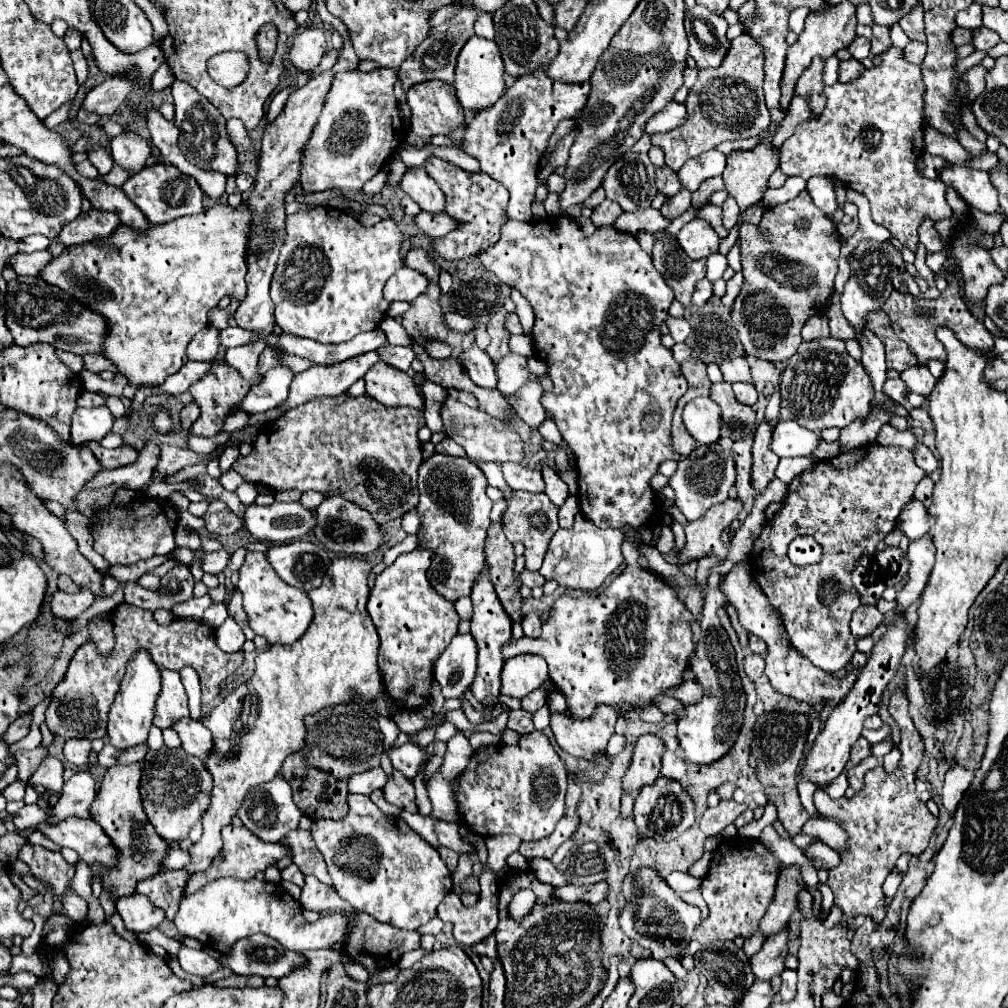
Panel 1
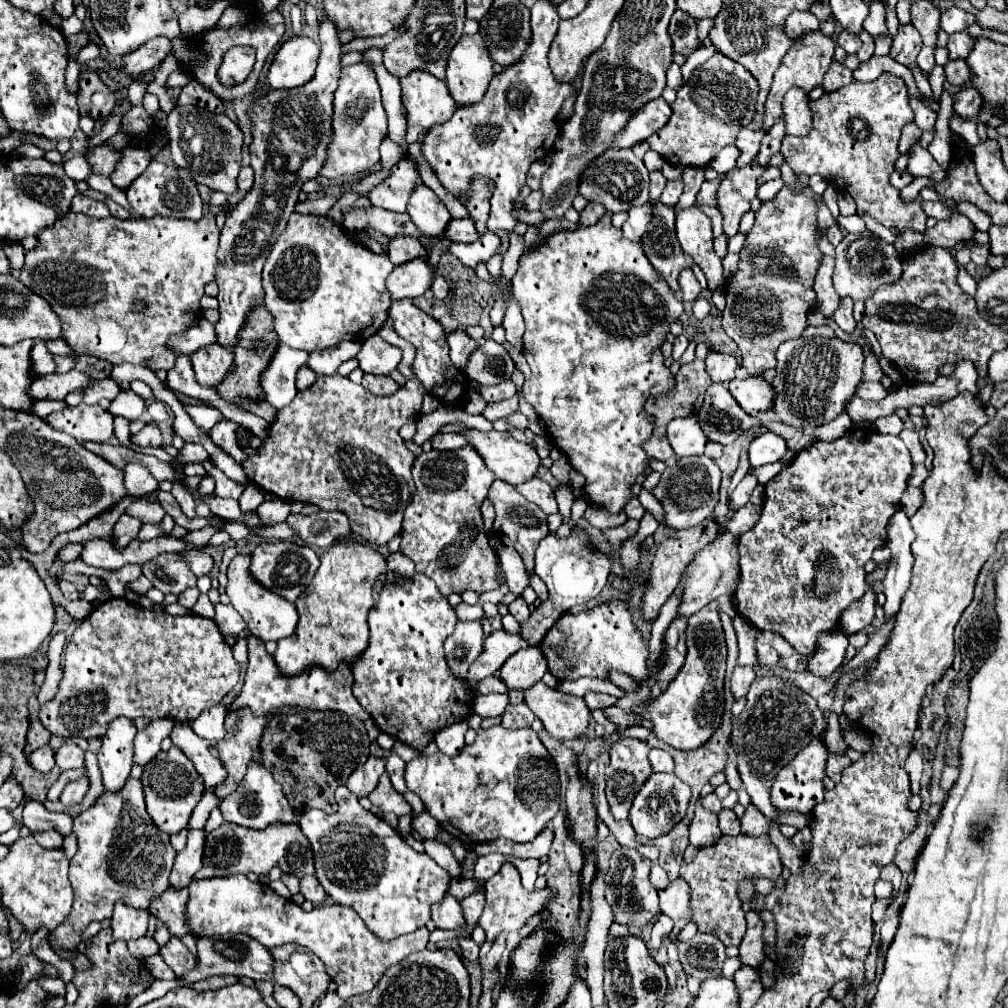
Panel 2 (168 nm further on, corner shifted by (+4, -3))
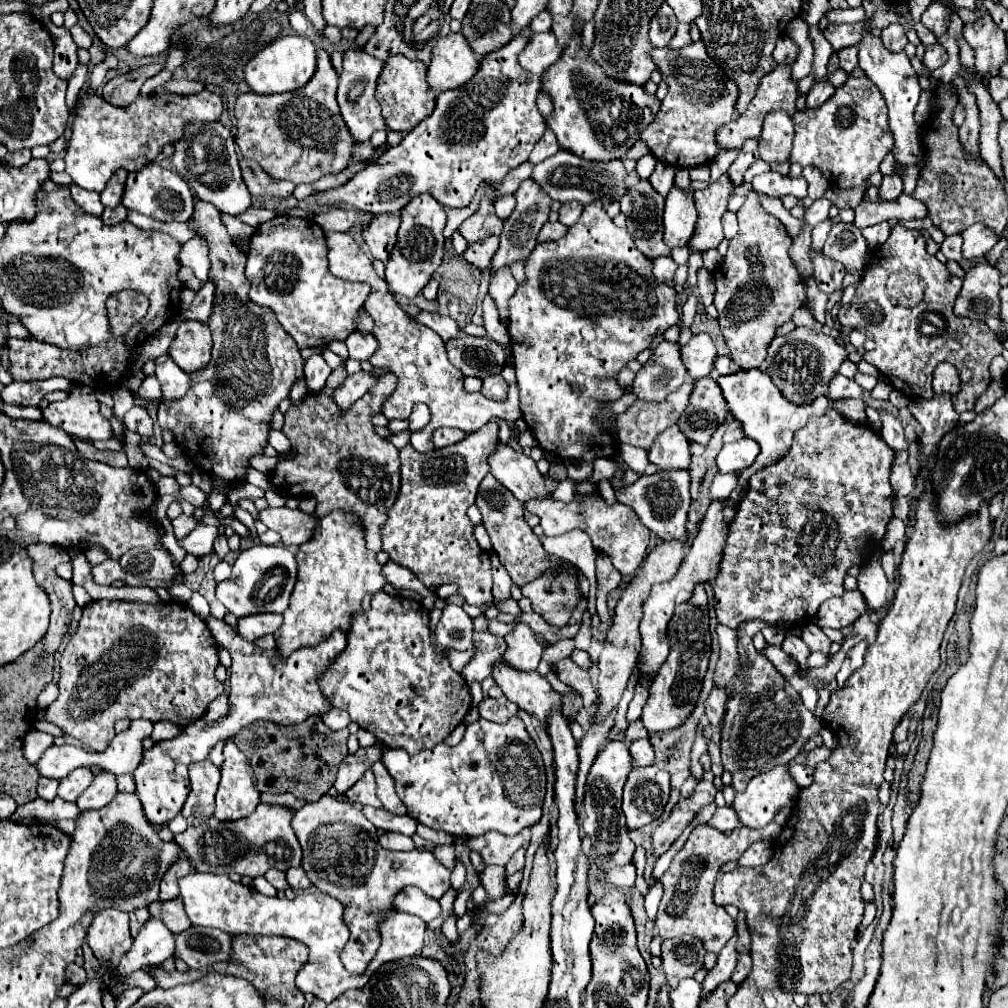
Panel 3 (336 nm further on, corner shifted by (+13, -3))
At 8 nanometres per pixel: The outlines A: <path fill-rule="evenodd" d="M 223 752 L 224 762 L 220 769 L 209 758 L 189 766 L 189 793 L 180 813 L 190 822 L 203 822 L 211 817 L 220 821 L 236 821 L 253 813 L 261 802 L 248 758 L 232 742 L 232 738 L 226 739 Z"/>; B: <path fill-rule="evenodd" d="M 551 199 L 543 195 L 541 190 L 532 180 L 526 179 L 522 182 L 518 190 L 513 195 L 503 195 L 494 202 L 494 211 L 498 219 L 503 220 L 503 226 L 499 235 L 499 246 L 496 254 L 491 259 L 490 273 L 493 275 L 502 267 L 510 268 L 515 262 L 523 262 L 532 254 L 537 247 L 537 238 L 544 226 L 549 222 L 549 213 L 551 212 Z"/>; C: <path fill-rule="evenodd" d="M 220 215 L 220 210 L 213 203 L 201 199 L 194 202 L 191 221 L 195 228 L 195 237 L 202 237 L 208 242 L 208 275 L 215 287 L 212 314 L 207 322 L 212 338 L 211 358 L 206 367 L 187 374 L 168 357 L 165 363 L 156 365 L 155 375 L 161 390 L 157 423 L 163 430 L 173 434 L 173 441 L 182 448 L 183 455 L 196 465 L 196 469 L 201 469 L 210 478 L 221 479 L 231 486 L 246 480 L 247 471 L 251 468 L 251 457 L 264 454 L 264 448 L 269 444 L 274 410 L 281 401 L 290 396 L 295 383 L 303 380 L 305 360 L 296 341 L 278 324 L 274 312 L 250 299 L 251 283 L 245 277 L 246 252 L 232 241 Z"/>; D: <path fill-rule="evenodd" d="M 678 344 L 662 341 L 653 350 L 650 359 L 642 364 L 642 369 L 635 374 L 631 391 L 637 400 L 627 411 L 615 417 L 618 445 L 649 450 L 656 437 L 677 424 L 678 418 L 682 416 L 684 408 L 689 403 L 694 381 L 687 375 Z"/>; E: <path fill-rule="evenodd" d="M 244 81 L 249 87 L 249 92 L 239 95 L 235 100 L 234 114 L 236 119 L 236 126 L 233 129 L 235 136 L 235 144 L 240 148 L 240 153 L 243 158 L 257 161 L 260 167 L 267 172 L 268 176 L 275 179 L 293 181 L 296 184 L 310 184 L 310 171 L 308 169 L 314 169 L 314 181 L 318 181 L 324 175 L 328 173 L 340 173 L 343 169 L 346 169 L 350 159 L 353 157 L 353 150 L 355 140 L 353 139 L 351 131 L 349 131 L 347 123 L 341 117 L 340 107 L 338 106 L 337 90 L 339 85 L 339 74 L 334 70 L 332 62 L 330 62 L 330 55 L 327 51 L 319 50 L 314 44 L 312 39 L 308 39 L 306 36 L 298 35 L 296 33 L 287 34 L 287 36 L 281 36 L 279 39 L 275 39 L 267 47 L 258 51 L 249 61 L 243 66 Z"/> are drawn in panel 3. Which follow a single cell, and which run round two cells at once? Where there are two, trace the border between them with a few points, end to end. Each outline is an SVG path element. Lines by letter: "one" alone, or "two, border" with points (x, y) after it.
A: two, border (220, 769), (220, 777), (214, 795), (213, 816)
B: two, border (515, 194), (513, 209), (502, 219)
C: two, border (189, 374), (190, 386), (180, 398), (161, 400)
D: two, border (689, 379), (662, 401), (648, 402), (637, 400)
E: two, border (318, 49), (315, 72), (299, 89), (270, 95), (257, 94), (250, 91)

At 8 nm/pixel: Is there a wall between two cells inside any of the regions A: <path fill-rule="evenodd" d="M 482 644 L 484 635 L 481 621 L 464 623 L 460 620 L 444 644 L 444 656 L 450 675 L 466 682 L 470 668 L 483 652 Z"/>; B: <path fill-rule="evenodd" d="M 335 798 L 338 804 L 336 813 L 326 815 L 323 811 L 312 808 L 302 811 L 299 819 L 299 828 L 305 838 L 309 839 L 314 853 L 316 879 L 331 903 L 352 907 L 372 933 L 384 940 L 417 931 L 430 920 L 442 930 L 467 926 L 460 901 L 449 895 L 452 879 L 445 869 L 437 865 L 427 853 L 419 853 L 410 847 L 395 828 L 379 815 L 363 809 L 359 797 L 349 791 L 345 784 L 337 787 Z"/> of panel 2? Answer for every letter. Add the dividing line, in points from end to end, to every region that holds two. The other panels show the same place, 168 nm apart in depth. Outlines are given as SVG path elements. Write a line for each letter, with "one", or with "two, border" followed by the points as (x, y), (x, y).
A: one
B: two, border (448, 892), (439, 902), (431, 907), (431, 919)

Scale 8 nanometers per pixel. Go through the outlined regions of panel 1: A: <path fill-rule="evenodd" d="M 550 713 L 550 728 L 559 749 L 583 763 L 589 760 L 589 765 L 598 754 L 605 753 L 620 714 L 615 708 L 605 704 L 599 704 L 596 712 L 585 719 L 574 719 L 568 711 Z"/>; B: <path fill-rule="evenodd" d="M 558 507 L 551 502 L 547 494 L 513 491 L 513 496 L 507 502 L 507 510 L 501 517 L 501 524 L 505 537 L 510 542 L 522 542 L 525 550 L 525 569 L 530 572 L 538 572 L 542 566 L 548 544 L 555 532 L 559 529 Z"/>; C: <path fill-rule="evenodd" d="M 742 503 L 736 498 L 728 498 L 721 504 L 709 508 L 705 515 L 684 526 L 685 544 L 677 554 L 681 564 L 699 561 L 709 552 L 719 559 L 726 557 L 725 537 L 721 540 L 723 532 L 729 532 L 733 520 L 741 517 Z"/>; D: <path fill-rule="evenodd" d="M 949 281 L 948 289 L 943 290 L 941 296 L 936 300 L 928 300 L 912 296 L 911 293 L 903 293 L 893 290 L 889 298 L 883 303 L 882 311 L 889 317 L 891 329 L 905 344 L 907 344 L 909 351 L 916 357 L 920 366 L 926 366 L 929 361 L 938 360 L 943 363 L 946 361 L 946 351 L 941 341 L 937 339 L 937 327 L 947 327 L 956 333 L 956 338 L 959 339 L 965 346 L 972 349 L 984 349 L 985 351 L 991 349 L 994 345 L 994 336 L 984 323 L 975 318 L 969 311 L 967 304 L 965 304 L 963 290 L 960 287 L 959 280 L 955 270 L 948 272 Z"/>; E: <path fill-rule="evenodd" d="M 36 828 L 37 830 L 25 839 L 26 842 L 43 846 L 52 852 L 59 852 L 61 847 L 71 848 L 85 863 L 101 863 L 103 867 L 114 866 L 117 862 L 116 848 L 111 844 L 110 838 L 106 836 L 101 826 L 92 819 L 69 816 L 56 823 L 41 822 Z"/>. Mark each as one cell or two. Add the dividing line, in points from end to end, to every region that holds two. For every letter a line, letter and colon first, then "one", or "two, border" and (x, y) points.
A: one
B: one
C: one
D: one
E: two, border (37, 829), (49, 839), (60, 847)

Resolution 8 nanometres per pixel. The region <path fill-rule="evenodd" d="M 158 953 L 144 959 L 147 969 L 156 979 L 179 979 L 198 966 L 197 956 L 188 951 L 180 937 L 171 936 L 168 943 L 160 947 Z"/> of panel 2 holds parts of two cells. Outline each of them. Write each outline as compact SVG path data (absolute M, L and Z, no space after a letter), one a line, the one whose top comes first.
M171 936L166 945L158 951L165 963L174 971L176 978L189 974L198 966L198 958L192 955L182 943L180 937Z
M156 954L151 957L145 958L144 963L151 972L153 977L156 979L175 979L176 975L174 975L174 971L165 963L164 959L161 958L161 954Z

